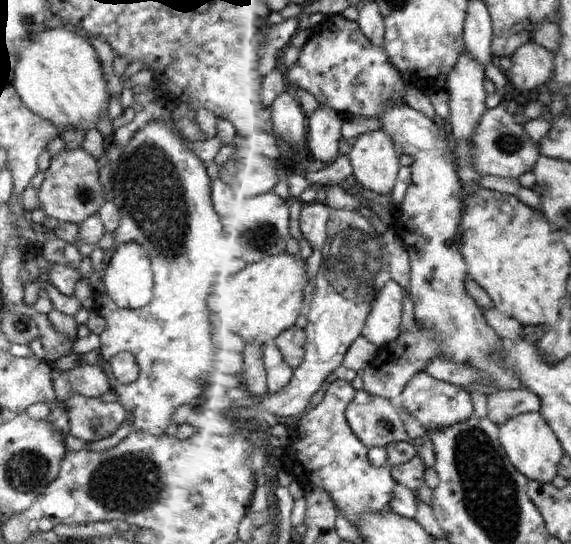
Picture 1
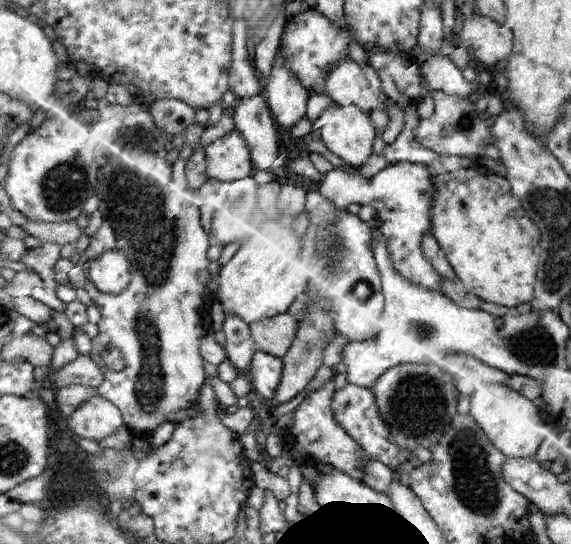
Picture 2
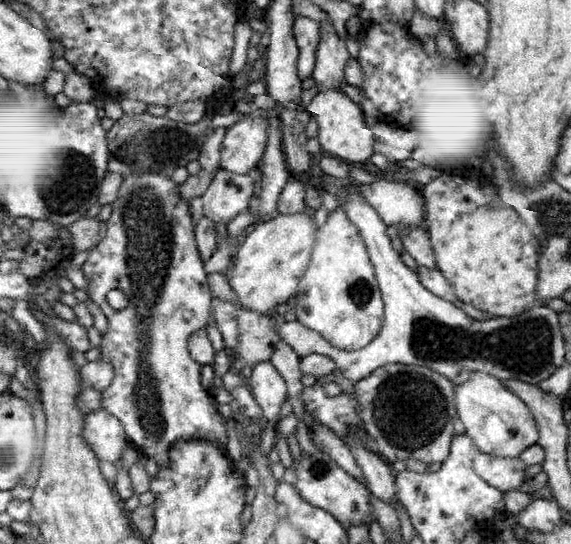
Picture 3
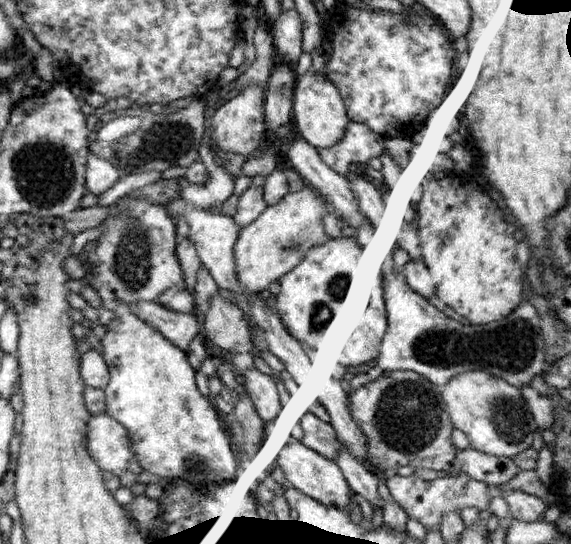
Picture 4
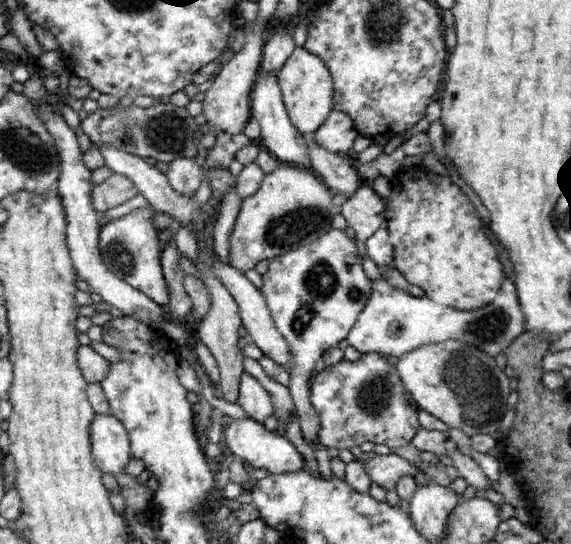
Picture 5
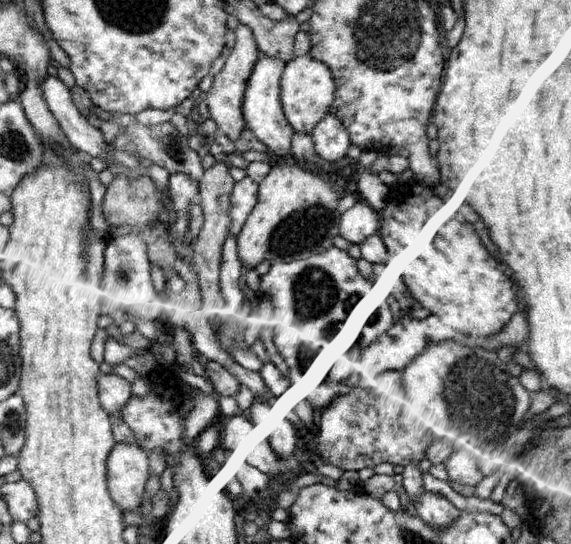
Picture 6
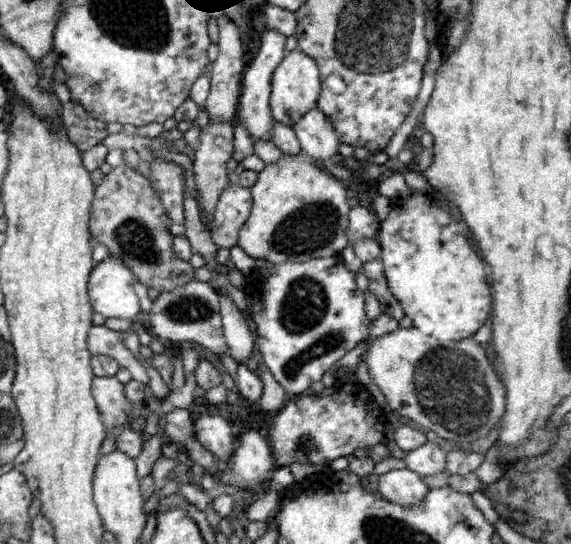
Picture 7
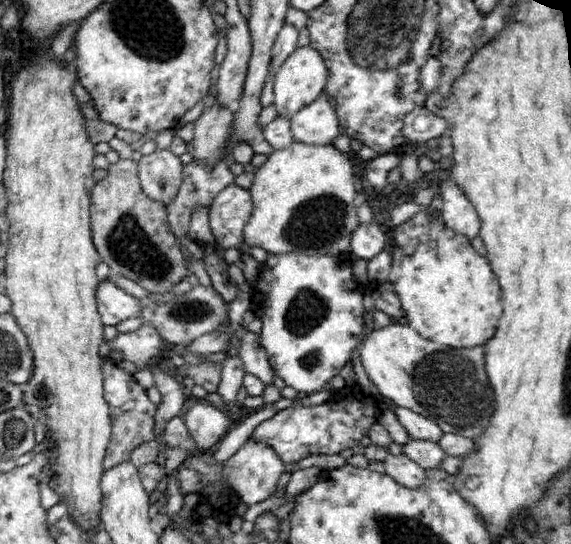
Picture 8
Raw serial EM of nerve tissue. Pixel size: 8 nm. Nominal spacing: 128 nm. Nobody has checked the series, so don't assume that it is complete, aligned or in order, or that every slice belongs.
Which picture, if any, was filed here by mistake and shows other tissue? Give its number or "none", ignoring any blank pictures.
none

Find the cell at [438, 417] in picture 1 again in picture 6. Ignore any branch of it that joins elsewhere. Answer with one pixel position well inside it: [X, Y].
[361, 430]

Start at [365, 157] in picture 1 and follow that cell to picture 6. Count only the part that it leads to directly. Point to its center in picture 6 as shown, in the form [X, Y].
[309, 88]

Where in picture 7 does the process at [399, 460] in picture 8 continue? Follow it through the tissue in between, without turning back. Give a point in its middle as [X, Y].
[407, 488]

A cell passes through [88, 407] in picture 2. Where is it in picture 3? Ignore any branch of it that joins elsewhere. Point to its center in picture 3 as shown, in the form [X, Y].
[104, 433]

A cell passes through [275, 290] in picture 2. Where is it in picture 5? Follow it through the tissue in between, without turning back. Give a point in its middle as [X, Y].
[292, 209]

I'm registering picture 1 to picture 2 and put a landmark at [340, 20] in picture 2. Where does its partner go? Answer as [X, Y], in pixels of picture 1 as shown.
[375, 31]

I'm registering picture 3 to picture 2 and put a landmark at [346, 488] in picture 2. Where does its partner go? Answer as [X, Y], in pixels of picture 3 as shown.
[343, 490]

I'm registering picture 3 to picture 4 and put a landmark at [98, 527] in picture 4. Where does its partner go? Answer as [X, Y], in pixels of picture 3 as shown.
[109, 530]

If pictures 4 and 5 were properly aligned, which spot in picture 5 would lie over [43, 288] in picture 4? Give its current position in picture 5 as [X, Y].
[34, 276]

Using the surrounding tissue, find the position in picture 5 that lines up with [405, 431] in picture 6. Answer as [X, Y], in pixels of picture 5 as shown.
[378, 411]

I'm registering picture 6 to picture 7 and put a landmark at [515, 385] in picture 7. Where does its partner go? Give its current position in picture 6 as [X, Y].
[532, 388]

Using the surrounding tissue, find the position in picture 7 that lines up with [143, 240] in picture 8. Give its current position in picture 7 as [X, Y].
[139, 238]

